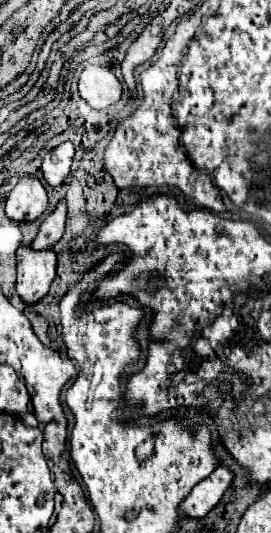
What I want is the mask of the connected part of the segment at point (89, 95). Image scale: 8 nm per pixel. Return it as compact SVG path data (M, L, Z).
M87 67L79 77L79 95L97 111L121 99L121 83L107 67Z

